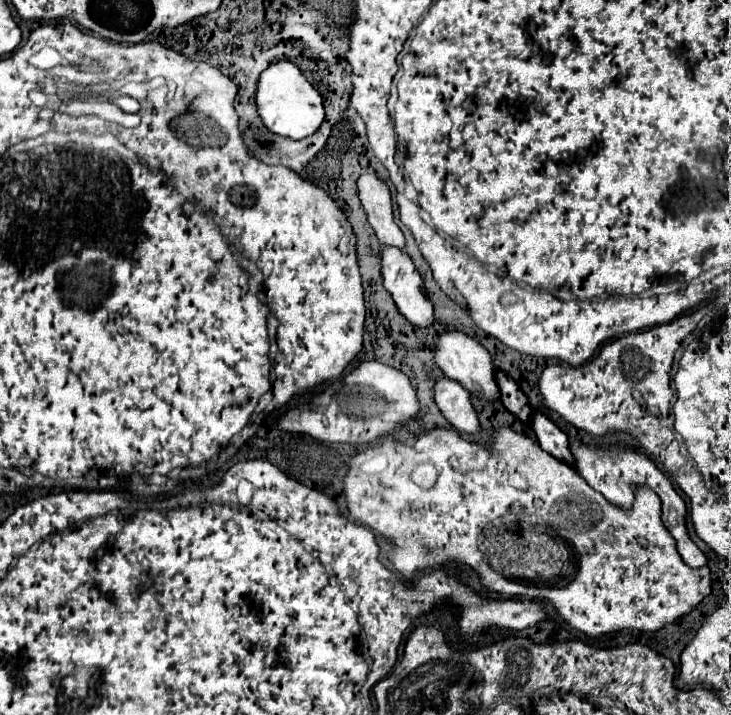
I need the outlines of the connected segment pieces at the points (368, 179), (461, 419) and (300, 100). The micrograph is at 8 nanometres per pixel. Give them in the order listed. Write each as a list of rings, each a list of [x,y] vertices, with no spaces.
[[[375,174],[359,176],[357,186],[359,186],[359,200],[367,212],[367,220],[373,226],[379,242],[385,246],[405,250],[405,236],[393,220],[389,186]]]
[[[443,378],[435,384],[435,402],[441,414],[449,420],[449,424],[463,434],[481,432],[481,424],[477,412],[469,400],[467,390],[459,386],[459,382]]]
[[[287,60],[277,62],[277,64],[269,66],[265,72],[261,72],[259,82],[257,82],[255,104],[257,104],[263,124],[271,132],[281,134],[285,138],[293,138],[293,140],[303,140],[303,138],[315,134],[325,120],[325,108],[323,108],[321,94],[301,74],[301,70]]]

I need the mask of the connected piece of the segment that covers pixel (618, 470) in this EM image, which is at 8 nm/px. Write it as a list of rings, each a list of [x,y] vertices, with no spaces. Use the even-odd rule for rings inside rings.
[[[573,440],[569,444],[571,444],[571,452],[577,458],[577,472],[597,492],[601,492],[613,506],[617,506],[621,510],[631,510],[631,506],[635,502],[635,490],[633,488],[635,486],[647,486],[647,488],[651,488],[661,498],[661,504],[663,504],[663,524],[671,532],[671,536],[675,538],[677,552],[681,554],[681,558],[685,560],[685,564],[691,566],[691,568],[703,568],[703,566],[707,566],[705,554],[693,544],[693,540],[687,534],[687,526],[685,526],[687,506],[685,506],[685,500],[675,492],[671,480],[657,468],[657,464],[651,458],[647,458],[643,454],[633,454],[633,452],[619,454],[615,448],[607,448],[607,450],[587,448],[587,446],[581,446],[581,444],[573,442]]]

